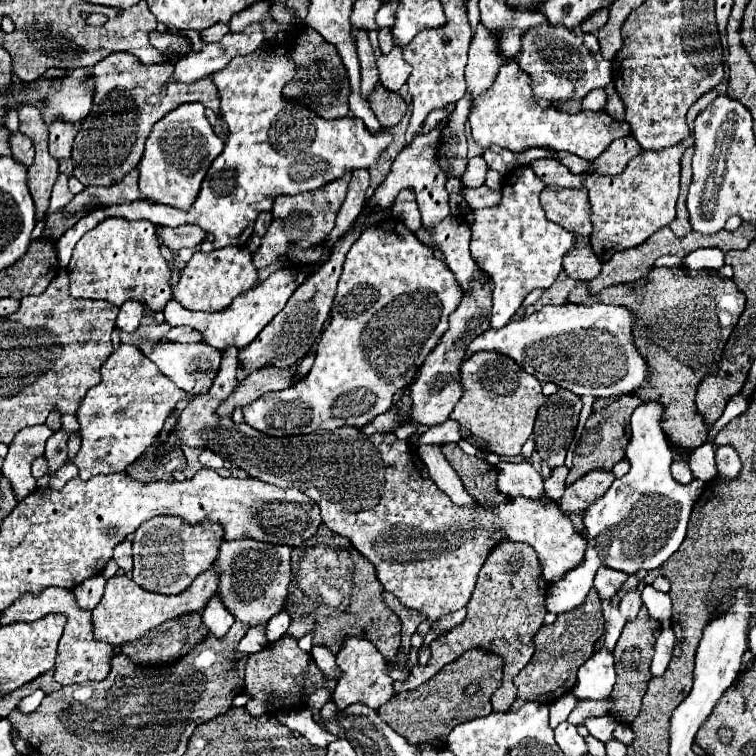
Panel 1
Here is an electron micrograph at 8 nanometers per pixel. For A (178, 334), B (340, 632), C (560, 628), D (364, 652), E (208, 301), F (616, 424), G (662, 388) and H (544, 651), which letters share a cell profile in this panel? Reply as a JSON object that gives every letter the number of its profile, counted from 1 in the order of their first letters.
{"A":1,"B":2,"C":3,"D":4,"E":5,"F":6,"G":7,"H":3}

